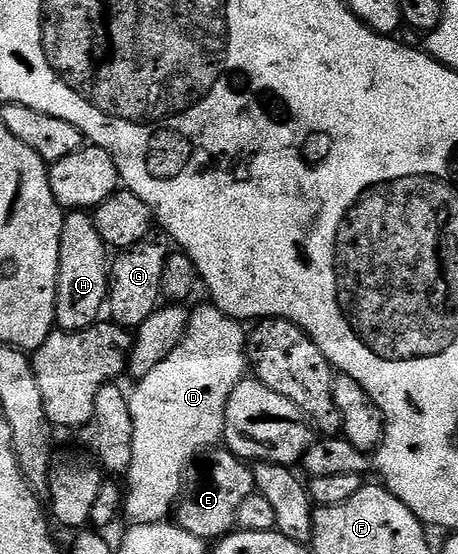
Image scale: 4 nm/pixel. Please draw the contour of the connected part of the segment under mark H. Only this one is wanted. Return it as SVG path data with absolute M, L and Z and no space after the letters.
M69 212L60 238L60 272L56 286L56 327L61 331L84 331L101 322L108 303L110 248L98 233L89 212Z

